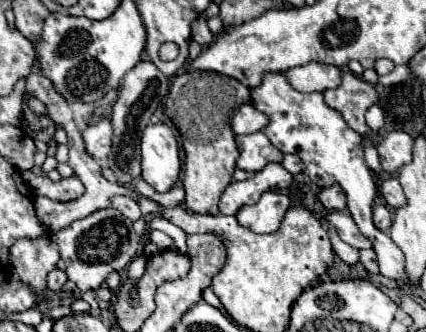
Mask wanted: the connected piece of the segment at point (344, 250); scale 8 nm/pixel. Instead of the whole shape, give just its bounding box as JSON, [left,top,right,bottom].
[328,226,360,266]

